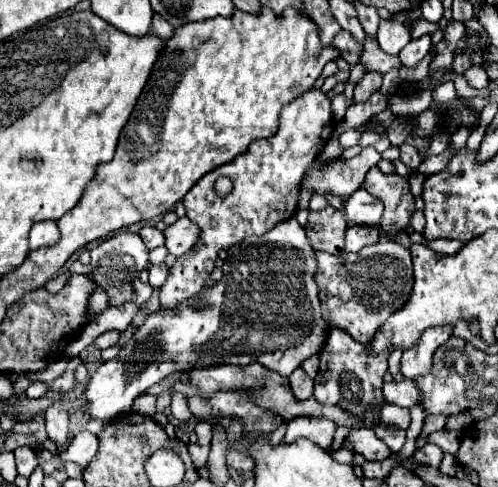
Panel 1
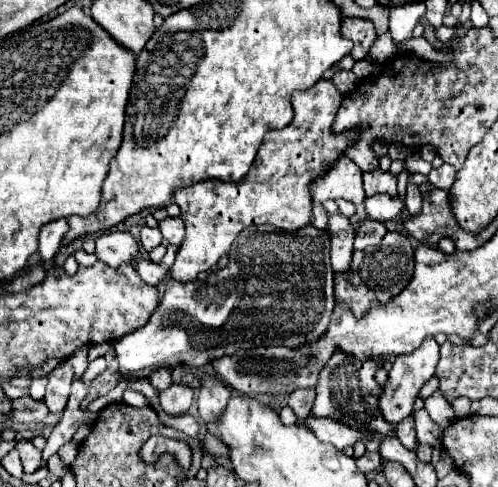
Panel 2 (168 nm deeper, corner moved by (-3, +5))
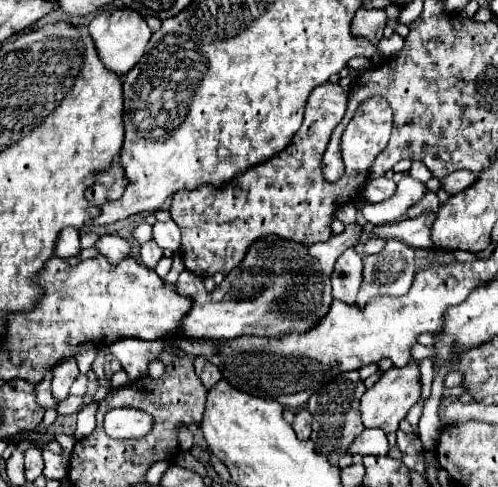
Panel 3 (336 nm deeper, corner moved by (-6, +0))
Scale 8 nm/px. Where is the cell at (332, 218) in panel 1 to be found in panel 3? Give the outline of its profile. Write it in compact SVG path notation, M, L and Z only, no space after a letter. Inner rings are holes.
M350 247L342 253L334 265L332 273L332 295L344 303L354 303L358 287L362 283L362 257L360 253Z

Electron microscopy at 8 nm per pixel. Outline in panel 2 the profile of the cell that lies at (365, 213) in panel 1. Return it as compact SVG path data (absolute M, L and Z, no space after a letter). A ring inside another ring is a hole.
M375 194L365 198L365 208L371 220L377 222L387 222L397 218L403 212L403 200L401 196L383 196L383 194Z

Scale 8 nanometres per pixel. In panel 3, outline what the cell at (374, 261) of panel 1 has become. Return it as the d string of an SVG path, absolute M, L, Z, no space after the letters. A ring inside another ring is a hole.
M388 239L382 253L366 257L366 283L362 283L358 291L356 305L364 307L370 299L378 295L386 295L386 293L394 295L394 289L410 289L412 281L414 281L414 249L402 241Z

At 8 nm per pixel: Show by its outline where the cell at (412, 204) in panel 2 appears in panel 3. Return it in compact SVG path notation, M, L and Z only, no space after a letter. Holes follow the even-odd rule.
M412 161L412 167L410 167L410 177L414 177L414 179L418 179L420 183L426 183L430 177L432 177L432 173L430 173L430 169L426 167L426 165L422 165L420 161Z

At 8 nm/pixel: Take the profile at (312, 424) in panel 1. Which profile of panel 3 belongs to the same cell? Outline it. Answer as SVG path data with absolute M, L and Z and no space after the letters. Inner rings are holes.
M364 429L362 435L354 439L354 443L346 451L348 455L386 455L388 453L388 439L382 429Z

